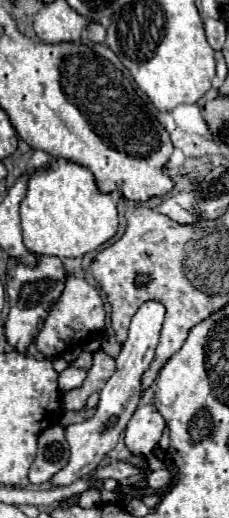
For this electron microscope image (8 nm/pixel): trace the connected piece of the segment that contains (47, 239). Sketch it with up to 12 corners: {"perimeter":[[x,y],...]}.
{"perimeter":[[70,160],[30,174],[26,248],[80,258],[118,230],[112,196]]}

